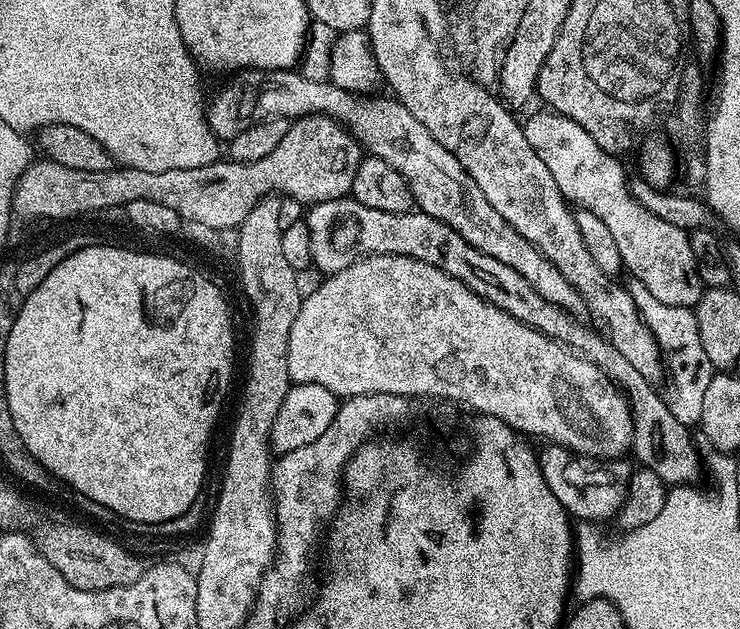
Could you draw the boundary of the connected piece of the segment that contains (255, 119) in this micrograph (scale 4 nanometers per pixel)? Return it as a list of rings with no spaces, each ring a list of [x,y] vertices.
[[[246,68],[231,73],[225,80],[228,81],[221,86],[220,92],[213,94],[212,101],[208,104],[209,125],[207,124],[207,127],[217,141],[233,140],[251,124],[259,124],[261,120],[273,116],[285,118],[330,116],[333,120],[339,120],[371,155],[382,158],[382,162],[390,162],[390,166],[394,166],[398,174],[406,178],[415,207],[419,211],[425,212],[427,216],[438,218],[443,224],[450,226],[463,240],[470,242],[470,246],[482,250],[482,254],[490,254],[490,258],[498,258],[498,262],[506,262],[510,270],[518,270],[518,274],[522,274],[522,278],[526,278],[526,282],[530,282],[530,286],[538,290],[538,294],[542,294],[546,302],[552,302],[554,306],[566,310],[577,318],[585,315],[584,299],[580,297],[574,286],[570,286],[570,282],[566,282],[566,278],[562,278],[562,272],[558,270],[558,266],[554,266],[550,258],[546,258],[531,242],[522,238],[522,234],[518,234],[518,230],[514,230],[514,226],[510,226],[510,222],[506,222],[506,218],[502,218],[502,214],[498,214],[498,210],[494,210],[494,206],[486,202],[486,194],[478,190],[474,178],[466,174],[458,158],[454,158],[454,154],[450,154],[450,150],[446,150],[446,146],[442,146],[442,142],[438,142],[438,138],[434,138],[434,134],[430,134],[430,130],[426,130],[426,126],[422,126],[422,122],[418,122],[418,118],[414,118],[414,114],[410,114],[410,110],[406,110],[406,106],[399,100],[389,98],[387,95],[367,100],[370,99],[367,95],[347,92],[329,79],[312,82],[304,77],[300,70],[291,68],[279,68],[273,72],[265,72],[259,68]]]

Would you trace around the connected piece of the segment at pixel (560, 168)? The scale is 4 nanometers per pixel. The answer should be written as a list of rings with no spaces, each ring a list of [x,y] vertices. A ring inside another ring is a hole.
[[[551,110],[543,111],[534,113],[528,121],[525,119],[522,127],[526,142],[530,142],[534,154],[546,162],[564,199],[569,202],[577,200],[580,208],[602,218],[602,223],[610,229],[610,235],[618,245],[624,268],[632,271],[631,279],[642,282],[658,301],[667,306],[695,306],[705,287],[696,269],[694,250],[688,241],[689,233],[678,226],[670,226],[670,222],[662,222],[658,214],[650,214],[646,206],[632,197],[629,177],[624,177],[624,168],[620,165],[621,157],[602,150],[596,137],[568,116]]]

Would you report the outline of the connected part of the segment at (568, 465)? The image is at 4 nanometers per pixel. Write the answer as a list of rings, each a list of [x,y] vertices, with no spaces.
[[[549,443],[547,447],[545,452],[539,453],[540,469],[546,478],[546,486],[550,486],[554,498],[562,502],[569,517],[580,522],[601,522],[611,516],[613,519],[624,504],[633,465],[628,465],[624,458],[595,460],[592,456],[578,456],[561,444]]]

